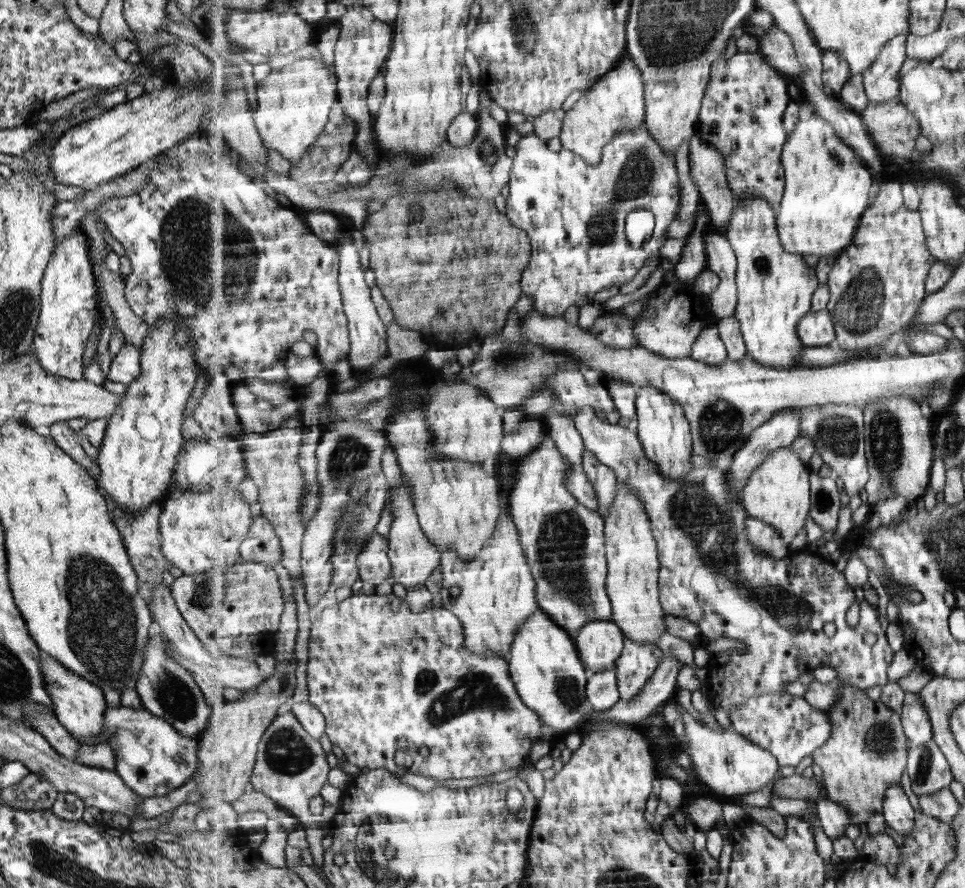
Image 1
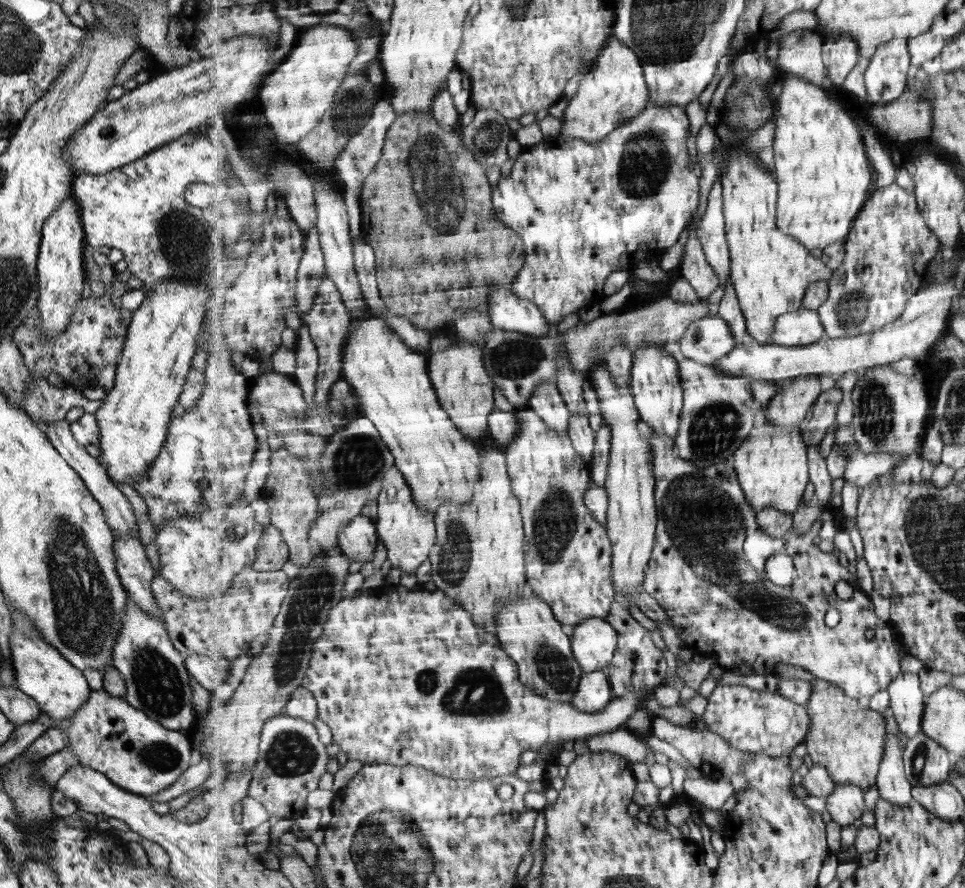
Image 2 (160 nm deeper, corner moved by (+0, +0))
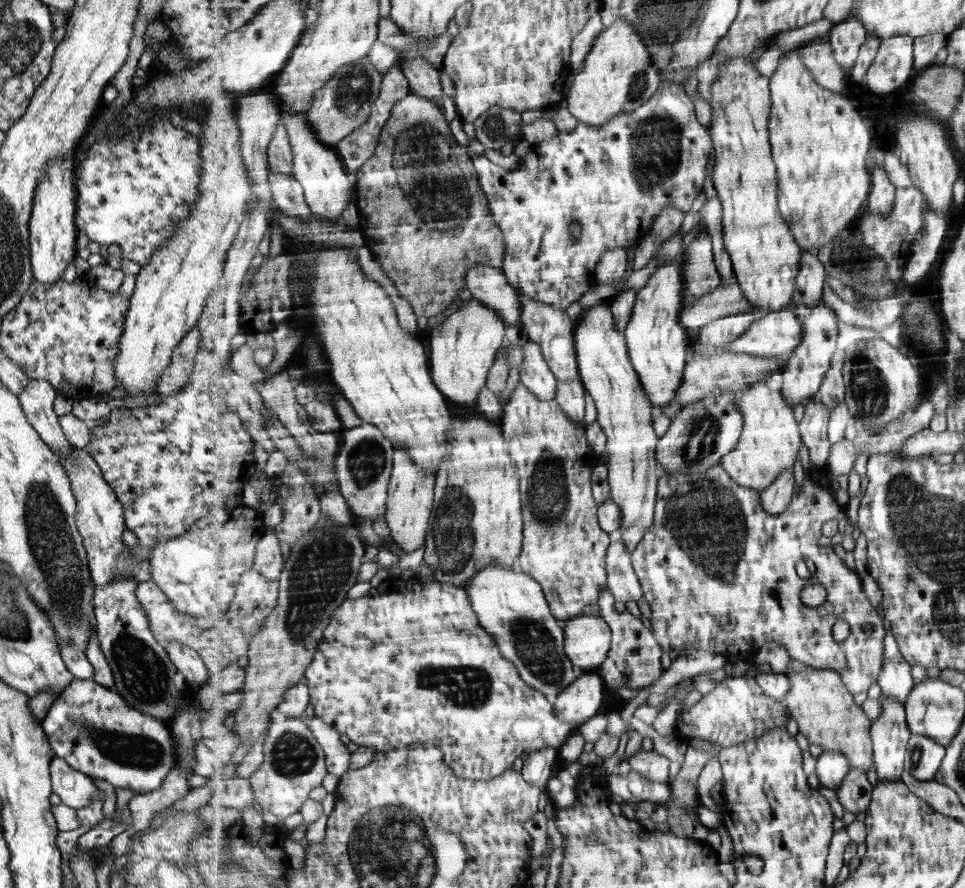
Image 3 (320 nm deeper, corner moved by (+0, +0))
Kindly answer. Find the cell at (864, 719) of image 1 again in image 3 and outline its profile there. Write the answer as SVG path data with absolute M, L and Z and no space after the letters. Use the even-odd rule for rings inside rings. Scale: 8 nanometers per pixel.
M789 656L785 673L790 680L790 689L783 701L788 704L788 708L791 708L800 734L805 736L809 744L819 746L823 753L841 752L849 760L851 770L863 768L865 772L868 772L871 764L874 764L874 743L871 737L872 720L865 716L861 705L856 703L853 694L848 691L841 673L833 669L816 669L807 666L804 662L791 656Z

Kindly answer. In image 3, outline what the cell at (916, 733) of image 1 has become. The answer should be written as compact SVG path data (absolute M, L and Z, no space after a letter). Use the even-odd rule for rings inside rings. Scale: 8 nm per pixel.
M892 630L884 638L884 666L878 683L883 695L898 698L904 705L915 686L909 661L903 656Z

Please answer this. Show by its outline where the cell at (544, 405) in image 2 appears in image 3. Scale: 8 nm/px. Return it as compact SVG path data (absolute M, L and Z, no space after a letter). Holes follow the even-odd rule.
M529 340L523 347L524 360L519 370L522 383L541 401L557 400L558 378L546 361L542 346Z

